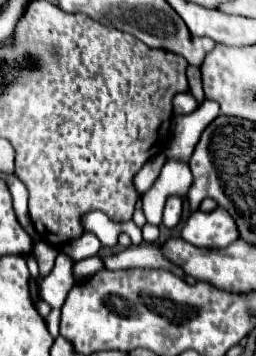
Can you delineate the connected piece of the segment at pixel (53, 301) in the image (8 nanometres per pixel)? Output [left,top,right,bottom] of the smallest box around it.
[38,253,76,337]

